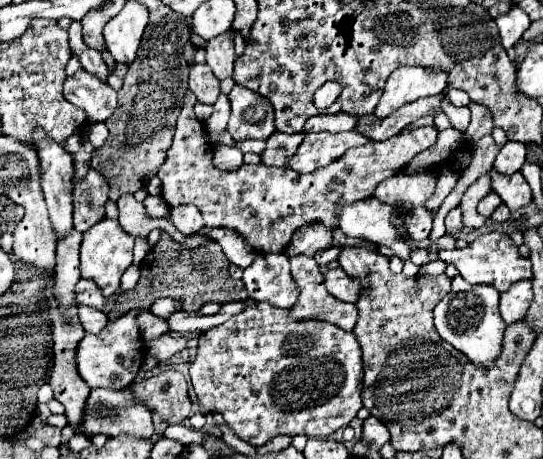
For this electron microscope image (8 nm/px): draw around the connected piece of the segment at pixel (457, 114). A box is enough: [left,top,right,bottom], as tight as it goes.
[442,97,470,131]

